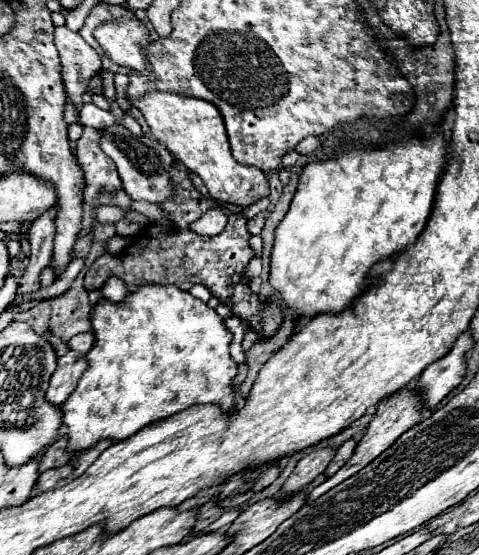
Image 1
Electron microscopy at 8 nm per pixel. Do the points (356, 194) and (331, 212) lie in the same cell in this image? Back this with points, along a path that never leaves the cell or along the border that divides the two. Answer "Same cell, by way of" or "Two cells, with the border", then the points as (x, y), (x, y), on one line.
Same cell, by way of (343, 202)

